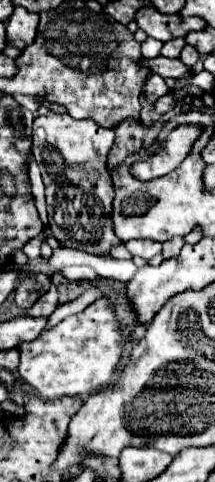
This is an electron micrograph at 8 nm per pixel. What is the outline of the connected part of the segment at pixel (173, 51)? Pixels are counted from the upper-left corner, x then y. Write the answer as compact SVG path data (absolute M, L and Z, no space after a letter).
M171 39L171 41L167 41L167 43L163 45L163 49L161 49L161 55L163 55L163 57L177 59L183 47L185 47L185 39Z

